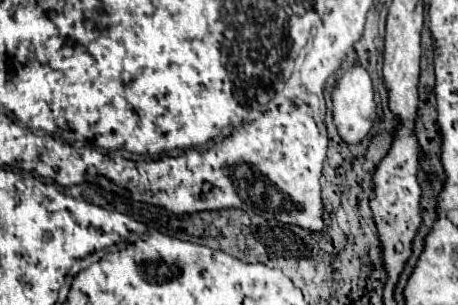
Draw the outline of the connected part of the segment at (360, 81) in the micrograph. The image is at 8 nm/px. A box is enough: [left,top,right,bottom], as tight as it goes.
[333,66,377,144]

